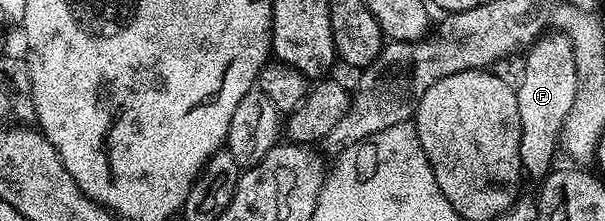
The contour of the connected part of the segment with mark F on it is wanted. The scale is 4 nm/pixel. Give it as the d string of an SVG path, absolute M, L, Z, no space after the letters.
M554 29L549 33L543 33L530 44L525 52L526 60L522 63L522 76L516 82L516 109L520 113L520 149L518 157L522 162L523 172L530 171L537 177L542 177L551 170L550 162L554 159L554 142L558 139L558 133L564 129L564 120L570 106L578 92L578 74L574 61L574 46L567 36Z

